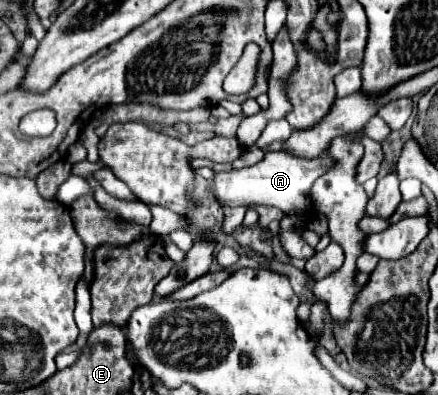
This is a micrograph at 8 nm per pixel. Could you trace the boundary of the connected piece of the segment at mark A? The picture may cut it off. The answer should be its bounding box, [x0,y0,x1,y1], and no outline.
[214,151,334,261]

